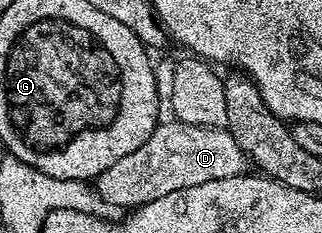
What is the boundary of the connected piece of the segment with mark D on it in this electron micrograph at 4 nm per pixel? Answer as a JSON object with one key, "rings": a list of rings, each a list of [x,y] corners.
{"rings":[[[161,122],[154,129],[154,133],[150,133],[150,141],[146,141],[146,145],[122,157],[122,161],[114,161],[114,165],[110,165],[106,173],[94,180],[94,190],[105,203],[113,208],[135,209],[150,201],[158,201],[158,197],[166,197],[166,193],[190,189],[190,185],[206,185],[206,181],[222,181],[222,177],[238,177],[249,170],[248,156],[223,126],[202,127],[198,123],[171,122]]]}

